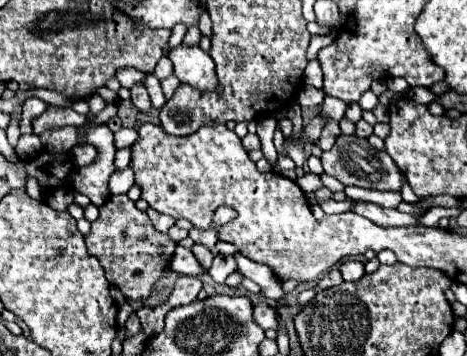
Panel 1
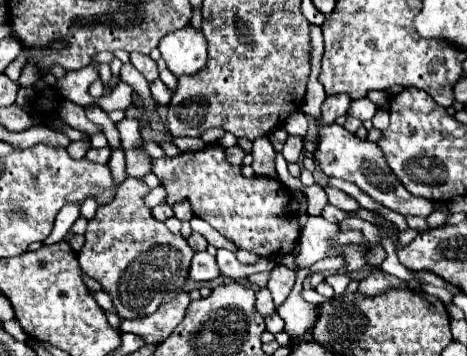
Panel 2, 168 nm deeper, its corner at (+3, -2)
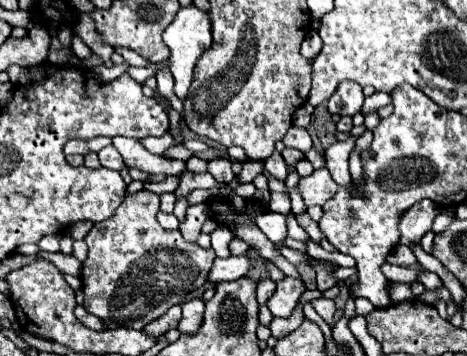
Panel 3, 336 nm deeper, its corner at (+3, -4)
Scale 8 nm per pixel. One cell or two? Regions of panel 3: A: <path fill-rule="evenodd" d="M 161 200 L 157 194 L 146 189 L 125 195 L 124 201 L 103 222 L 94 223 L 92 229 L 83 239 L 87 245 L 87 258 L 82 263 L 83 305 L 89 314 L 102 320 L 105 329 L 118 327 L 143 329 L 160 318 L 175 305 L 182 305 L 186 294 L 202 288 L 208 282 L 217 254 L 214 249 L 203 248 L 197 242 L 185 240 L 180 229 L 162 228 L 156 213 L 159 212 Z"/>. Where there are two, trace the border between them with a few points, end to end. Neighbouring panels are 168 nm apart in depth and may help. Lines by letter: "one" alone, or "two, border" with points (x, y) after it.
A: one

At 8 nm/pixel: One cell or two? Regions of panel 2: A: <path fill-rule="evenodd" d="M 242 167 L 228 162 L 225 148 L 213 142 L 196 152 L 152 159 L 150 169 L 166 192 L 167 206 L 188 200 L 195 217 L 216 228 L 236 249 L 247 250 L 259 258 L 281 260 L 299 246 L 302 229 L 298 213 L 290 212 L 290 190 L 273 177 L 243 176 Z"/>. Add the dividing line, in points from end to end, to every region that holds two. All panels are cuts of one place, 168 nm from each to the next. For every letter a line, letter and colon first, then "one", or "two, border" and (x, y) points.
A: one

